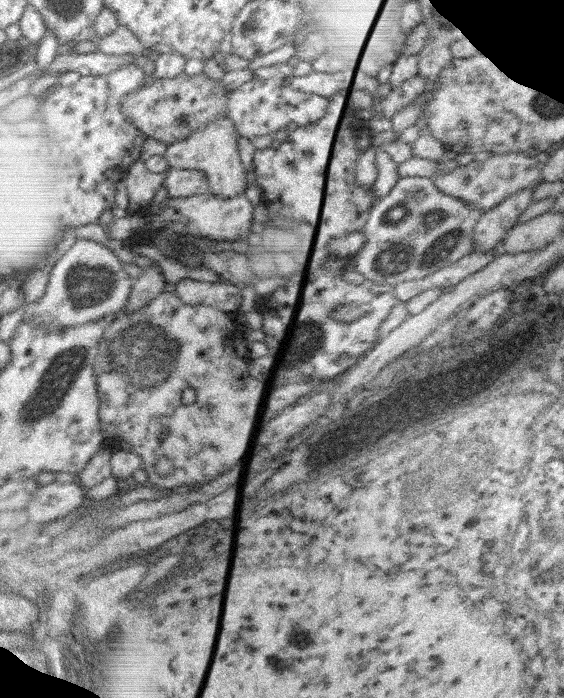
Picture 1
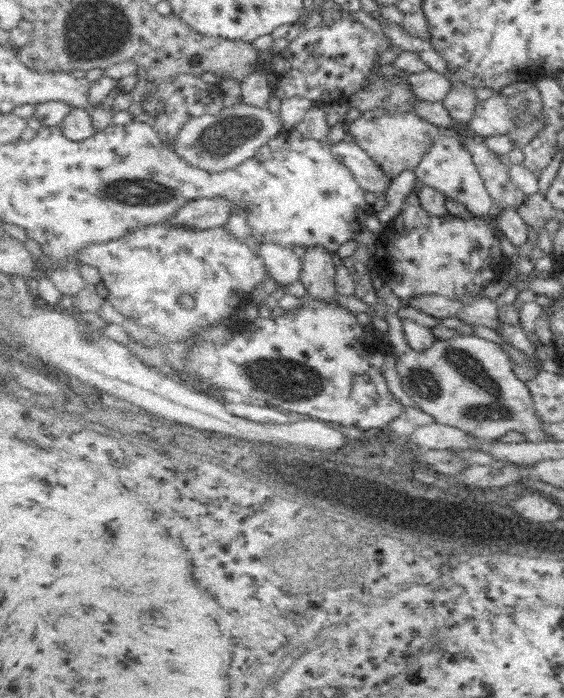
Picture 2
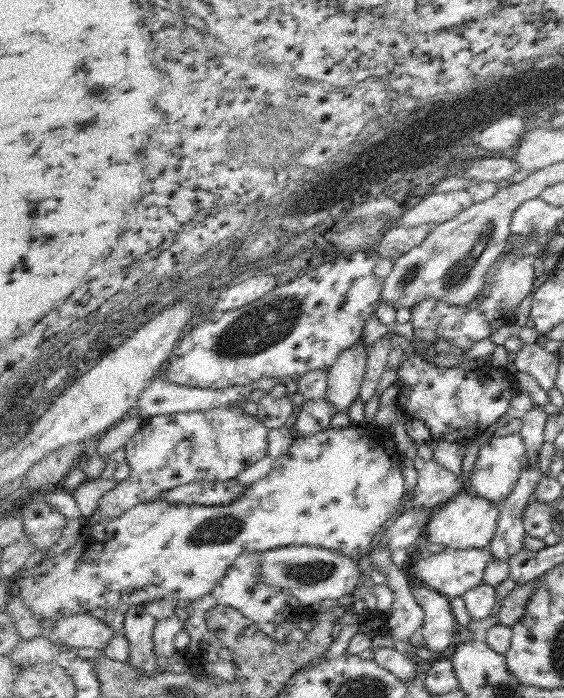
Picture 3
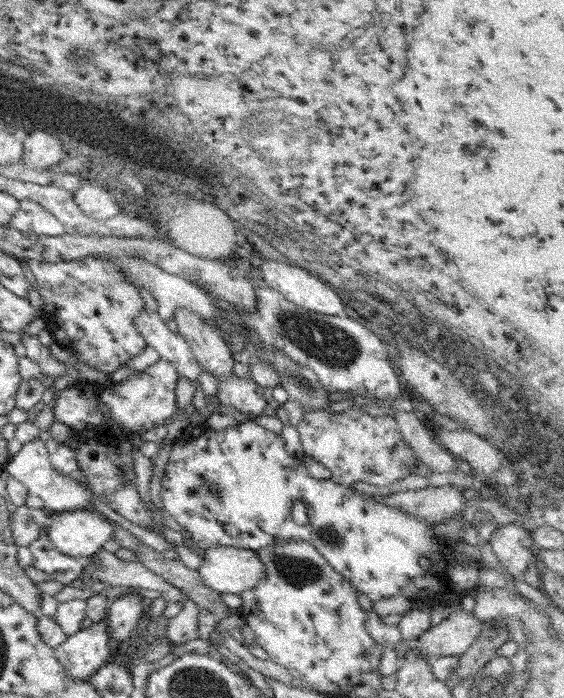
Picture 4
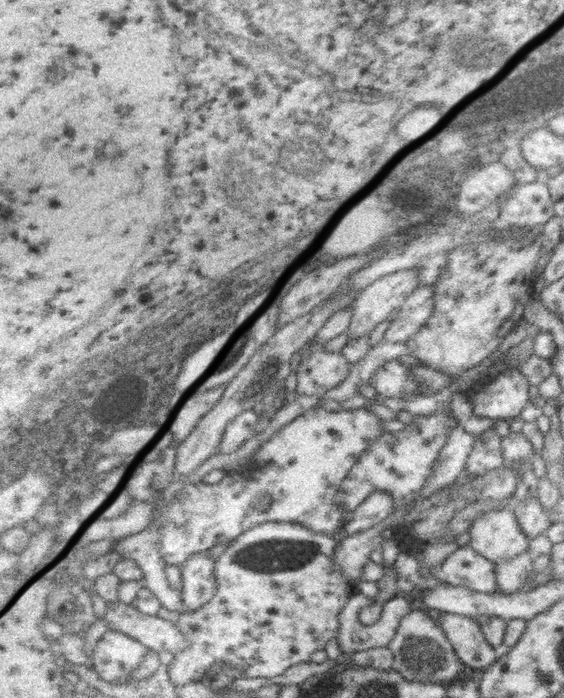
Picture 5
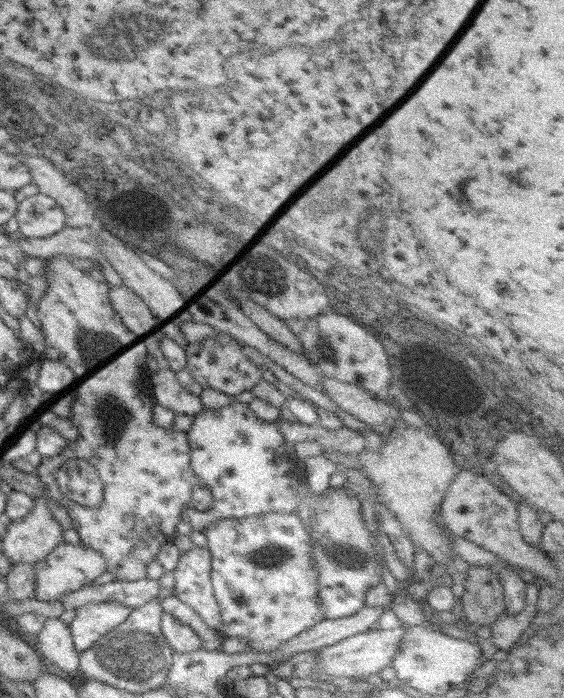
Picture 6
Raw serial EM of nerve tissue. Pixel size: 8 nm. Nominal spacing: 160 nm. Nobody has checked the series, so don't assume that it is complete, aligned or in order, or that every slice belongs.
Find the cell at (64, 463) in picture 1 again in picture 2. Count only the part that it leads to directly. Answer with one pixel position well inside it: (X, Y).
(67, 196)

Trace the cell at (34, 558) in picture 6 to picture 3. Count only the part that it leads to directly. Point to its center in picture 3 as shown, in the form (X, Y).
(466, 522)

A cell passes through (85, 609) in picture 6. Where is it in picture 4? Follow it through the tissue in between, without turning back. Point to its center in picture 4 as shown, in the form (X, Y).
(82, 655)

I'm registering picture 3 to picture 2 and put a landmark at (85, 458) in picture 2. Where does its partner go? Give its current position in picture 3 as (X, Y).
(62, 297)

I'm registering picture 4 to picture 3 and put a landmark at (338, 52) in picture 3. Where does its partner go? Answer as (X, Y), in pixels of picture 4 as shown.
(226, 45)

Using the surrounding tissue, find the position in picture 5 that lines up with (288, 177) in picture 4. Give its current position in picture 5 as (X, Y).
(283, 191)

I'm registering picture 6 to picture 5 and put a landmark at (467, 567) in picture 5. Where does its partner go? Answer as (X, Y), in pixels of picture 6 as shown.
(87, 561)

